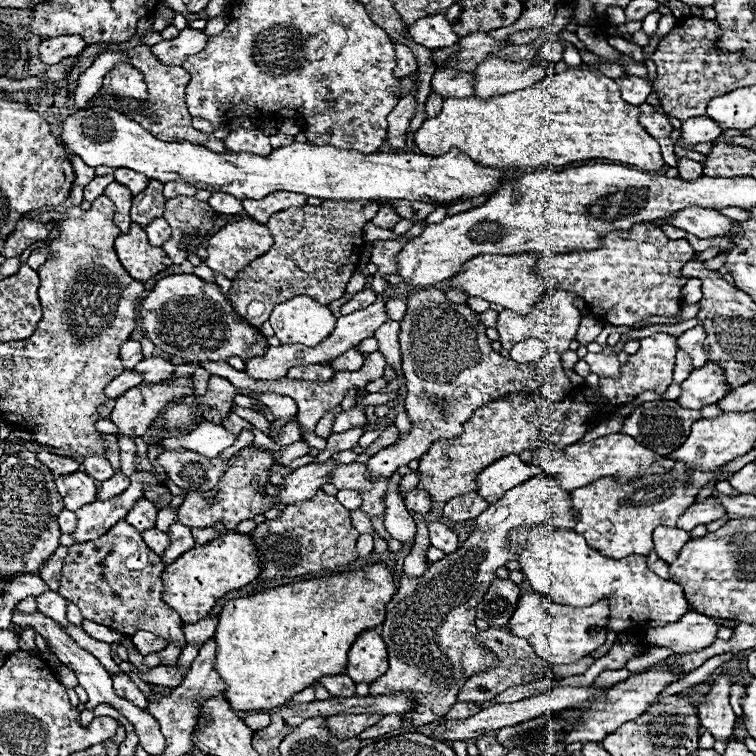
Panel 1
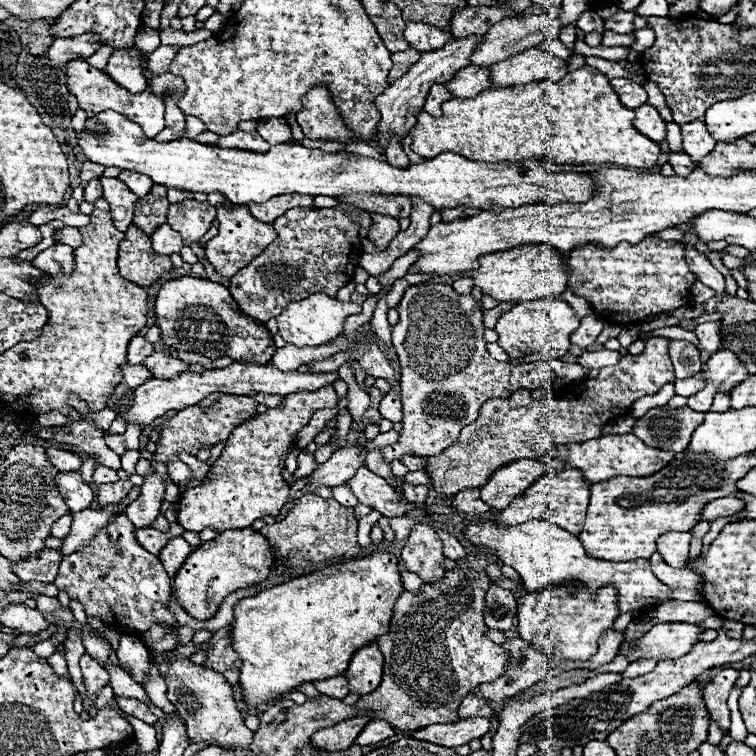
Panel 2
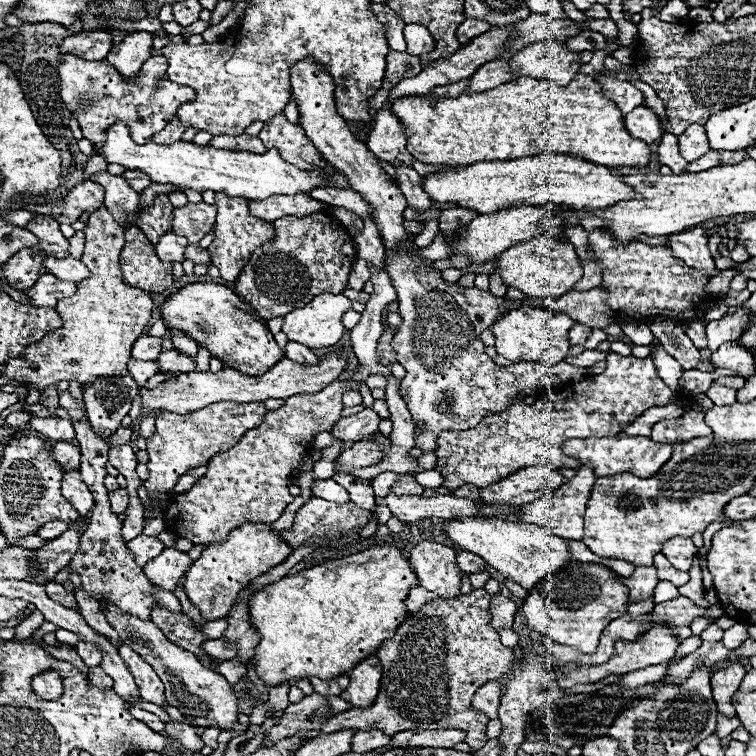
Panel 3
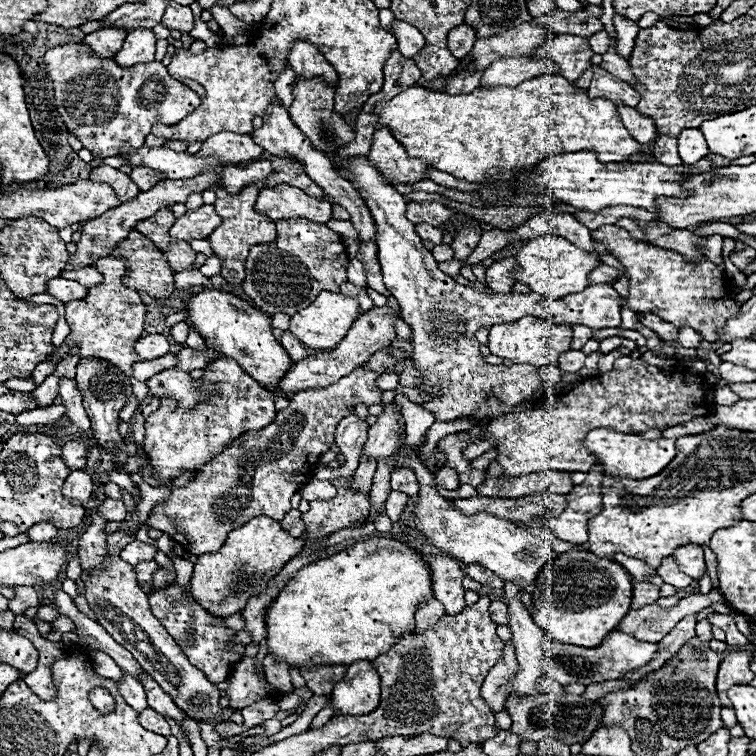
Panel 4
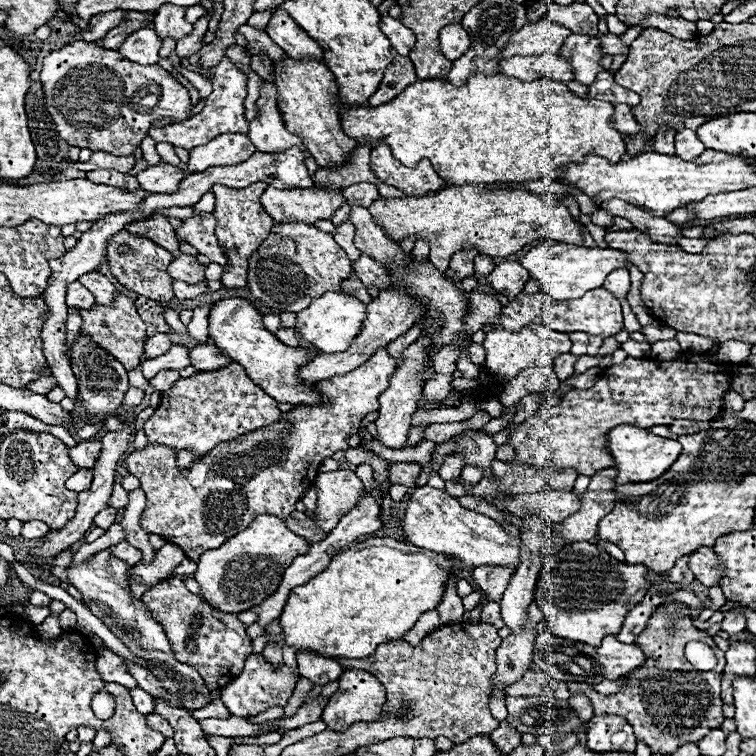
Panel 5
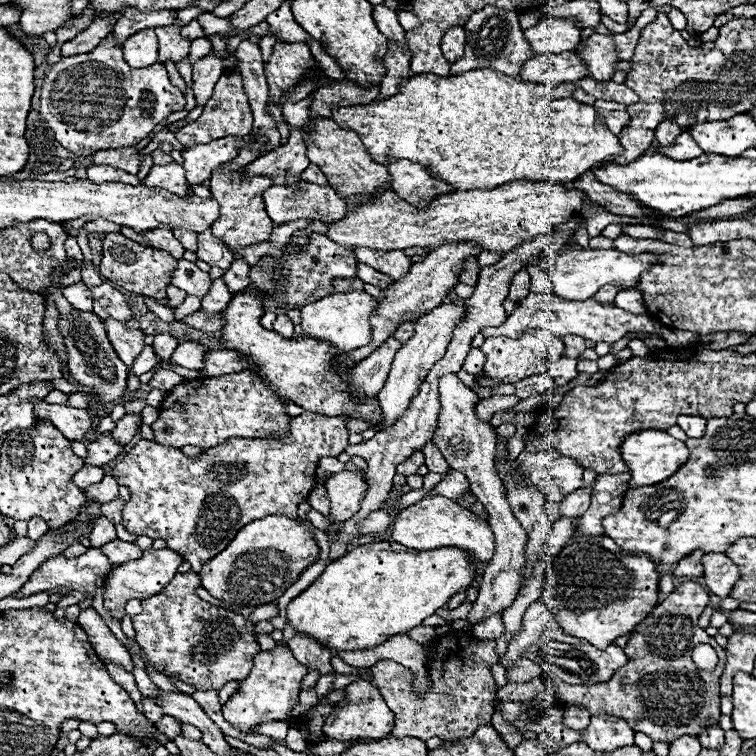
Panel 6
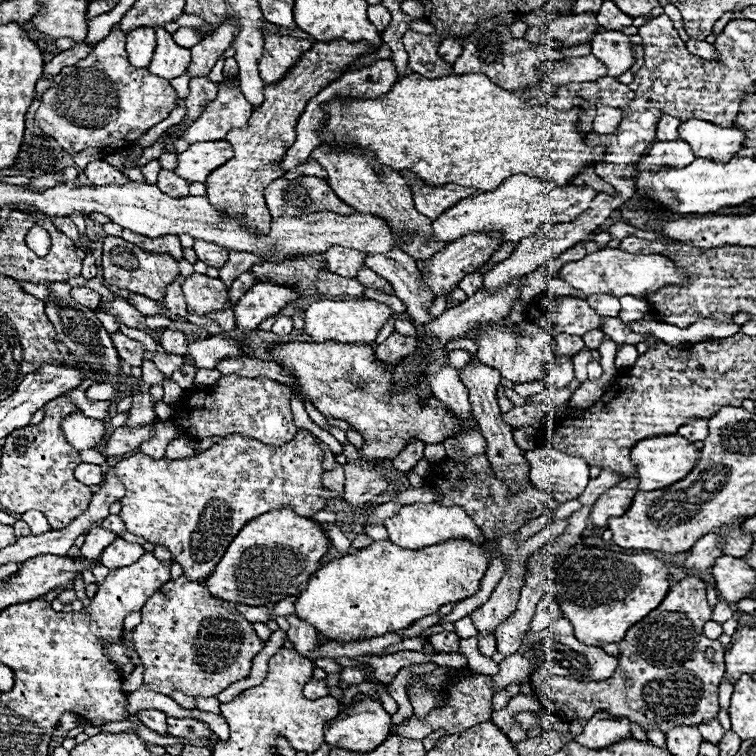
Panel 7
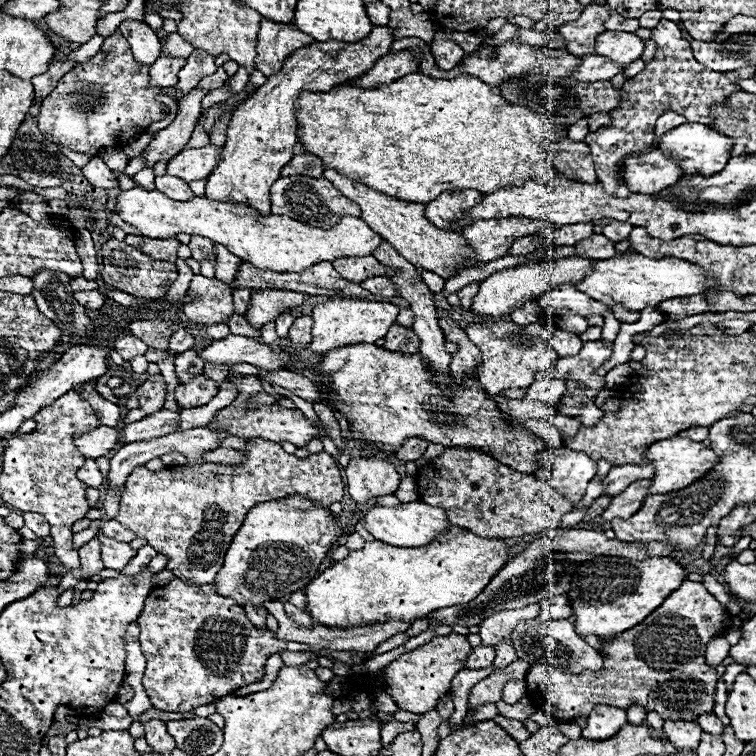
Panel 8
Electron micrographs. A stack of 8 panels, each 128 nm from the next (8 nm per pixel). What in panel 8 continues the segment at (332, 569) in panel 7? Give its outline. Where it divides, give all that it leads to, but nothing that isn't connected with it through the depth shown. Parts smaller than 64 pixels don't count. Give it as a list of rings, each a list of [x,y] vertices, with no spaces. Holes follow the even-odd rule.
[[[450,526],[450,530],[420,548],[398,548],[380,540],[372,540],[366,542],[360,550],[352,550],[344,560],[326,568],[306,586],[306,610],[312,614],[314,622],[324,626],[366,626],[374,622],[384,622],[388,618],[408,622],[418,620],[434,610],[464,604],[470,602],[470,598],[478,596],[484,586],[498,574],[498,570],[506,566],[506,562],[510,560],[508,552],[510,546],[506,546],[504,540],[482,538],[460,526]]]

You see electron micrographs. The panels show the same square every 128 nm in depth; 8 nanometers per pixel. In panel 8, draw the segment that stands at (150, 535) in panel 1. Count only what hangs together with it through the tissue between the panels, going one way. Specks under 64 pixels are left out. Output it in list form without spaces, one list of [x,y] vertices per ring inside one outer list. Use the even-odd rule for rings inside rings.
[[[98,534],[96,538],[100,542],[100,554],[102,554],[102,560],[104,560],[106,568],[122,570],[136,556],[136,550],[132,550],[130,544],[118,542],[118,540],[108,538],[104,534]]]

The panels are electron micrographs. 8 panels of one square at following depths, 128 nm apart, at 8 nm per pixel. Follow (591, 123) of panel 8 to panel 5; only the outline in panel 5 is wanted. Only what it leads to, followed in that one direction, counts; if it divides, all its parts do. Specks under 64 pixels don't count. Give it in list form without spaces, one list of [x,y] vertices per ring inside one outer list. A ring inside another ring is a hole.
[[[614,104],[614,116],[612,116],[612,128],[616,128],[620,134],[638,134],[640,126],[634,120],[630,106],[626,104]]]

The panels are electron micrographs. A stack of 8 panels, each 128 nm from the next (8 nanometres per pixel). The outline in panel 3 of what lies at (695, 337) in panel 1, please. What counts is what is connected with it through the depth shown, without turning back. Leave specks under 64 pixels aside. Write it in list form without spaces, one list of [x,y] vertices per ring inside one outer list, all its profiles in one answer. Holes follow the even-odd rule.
[[[738,308],[734,314],[724,316],[720,320],[712,320],[706,324],[708,348],[714,352],[726,342],[734,342],[742,336],[742,332],[750,326],[750,308]]]

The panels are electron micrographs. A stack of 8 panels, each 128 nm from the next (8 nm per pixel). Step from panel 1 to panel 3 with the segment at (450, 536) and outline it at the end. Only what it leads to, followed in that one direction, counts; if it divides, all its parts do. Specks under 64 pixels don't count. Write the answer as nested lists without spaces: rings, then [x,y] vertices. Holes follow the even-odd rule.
[[[458,552],[456,556],[458,560],[458,566],[462,572],[466,574],[478,574],[478,572],[486,572],[486,564],[482,564],[482,558],[478,558],[476,554],[470,554],[470,552]]]

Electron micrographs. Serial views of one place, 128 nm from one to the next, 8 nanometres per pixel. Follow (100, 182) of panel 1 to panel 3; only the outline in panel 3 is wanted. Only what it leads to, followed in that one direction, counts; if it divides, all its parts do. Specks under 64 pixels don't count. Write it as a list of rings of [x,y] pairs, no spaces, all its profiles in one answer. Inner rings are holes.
[[[84,180],[76,184],[64,198],[48,204],[28,204],[24,206],[24,210],[42,216],[52,216],[58,224],[72,224],[80,218],[82,212],[92,214],[100,206],[104,206],[104,188],[90,180]]]

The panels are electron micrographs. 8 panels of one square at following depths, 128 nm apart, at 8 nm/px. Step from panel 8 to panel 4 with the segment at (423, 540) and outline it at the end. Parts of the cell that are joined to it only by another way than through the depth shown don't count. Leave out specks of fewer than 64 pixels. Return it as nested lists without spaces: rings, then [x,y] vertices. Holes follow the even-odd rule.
[[[398,456],[398,466],[396,468],[410,468],[416,472],[418,484],[420,484],[420,494],[418,500],[414,502],[414,522],[416,528],[426,536],[430,544],[440,548],[440,552],[454,556],[462,564],[480,564],[486,566],[488,570],[496,572],[500,578],[506,582],[518,582],[520,586],[528,586],[542,570],[544,566],[556,556],[556,552],[550,548],[550,542],[540,540],[526,530],[518,528],[510,520],[490,516],[486,512],[480,514],[462,514],[452,506],[448,498],[442,498],[436,490],[434,484],[434,474],[428,472],[422,466],[422,460],[418,456]]]

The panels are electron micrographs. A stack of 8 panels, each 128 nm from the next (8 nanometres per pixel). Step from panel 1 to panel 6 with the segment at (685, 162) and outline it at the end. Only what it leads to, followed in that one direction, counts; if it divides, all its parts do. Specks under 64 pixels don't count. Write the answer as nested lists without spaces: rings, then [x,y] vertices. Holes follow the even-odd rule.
[[[664,120],[658,124],[656,128],[656,140],[662,144],[662,146],[670,146],[670,142],[674,142],[674,138],[678,134],[682,134],[682,126],[676,124],[676,122],[670,122],[670,120]]]

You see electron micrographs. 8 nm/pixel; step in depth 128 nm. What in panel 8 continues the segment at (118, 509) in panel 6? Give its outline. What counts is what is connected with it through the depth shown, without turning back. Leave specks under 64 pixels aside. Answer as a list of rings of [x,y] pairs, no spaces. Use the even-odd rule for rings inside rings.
[[[108,520],[104,526],[102,526],[102,534],[118,540],[118,542],[132,542],[136,538],[136,534],[132,530],[126,530],[122,524],[114,522],[114,520]]]

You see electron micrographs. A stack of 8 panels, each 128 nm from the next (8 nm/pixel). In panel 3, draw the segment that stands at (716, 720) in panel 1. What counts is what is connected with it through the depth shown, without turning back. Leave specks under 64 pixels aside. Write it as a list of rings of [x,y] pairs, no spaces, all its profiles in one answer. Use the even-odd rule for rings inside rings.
[[[738,662],[730,664],[730,666],[722,668],[722,670],[716,670],[712,674],[712,694],[714,694],[714,700],[716,700],[718,712],[726,714],[728,718],[736,716],[730,698],[738,690],[738,686],[740,686],[740,682],[742,682],[744,676],[746,676],[746,670]]]

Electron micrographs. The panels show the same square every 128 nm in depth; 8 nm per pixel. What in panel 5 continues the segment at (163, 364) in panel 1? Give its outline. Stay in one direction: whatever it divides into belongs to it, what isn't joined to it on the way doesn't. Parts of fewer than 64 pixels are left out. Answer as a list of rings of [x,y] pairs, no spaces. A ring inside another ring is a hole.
[[[202,344],[190,350],[192,354],[192,366],[196,366],[198,370],[220,370],[224,366],[228,366],[232,360],[218,350],[214,344]]]

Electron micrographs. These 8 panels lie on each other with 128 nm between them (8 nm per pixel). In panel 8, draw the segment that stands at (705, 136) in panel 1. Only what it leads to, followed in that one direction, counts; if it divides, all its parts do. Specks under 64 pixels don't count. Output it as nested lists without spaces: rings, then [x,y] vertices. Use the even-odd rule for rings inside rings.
[[[654,148],[648,154],[626,158],[620,166],[620,178],[632,192],[642,194],[656,194],[680,176],[680,166],[676,160],[662,154],[662,150]]]

